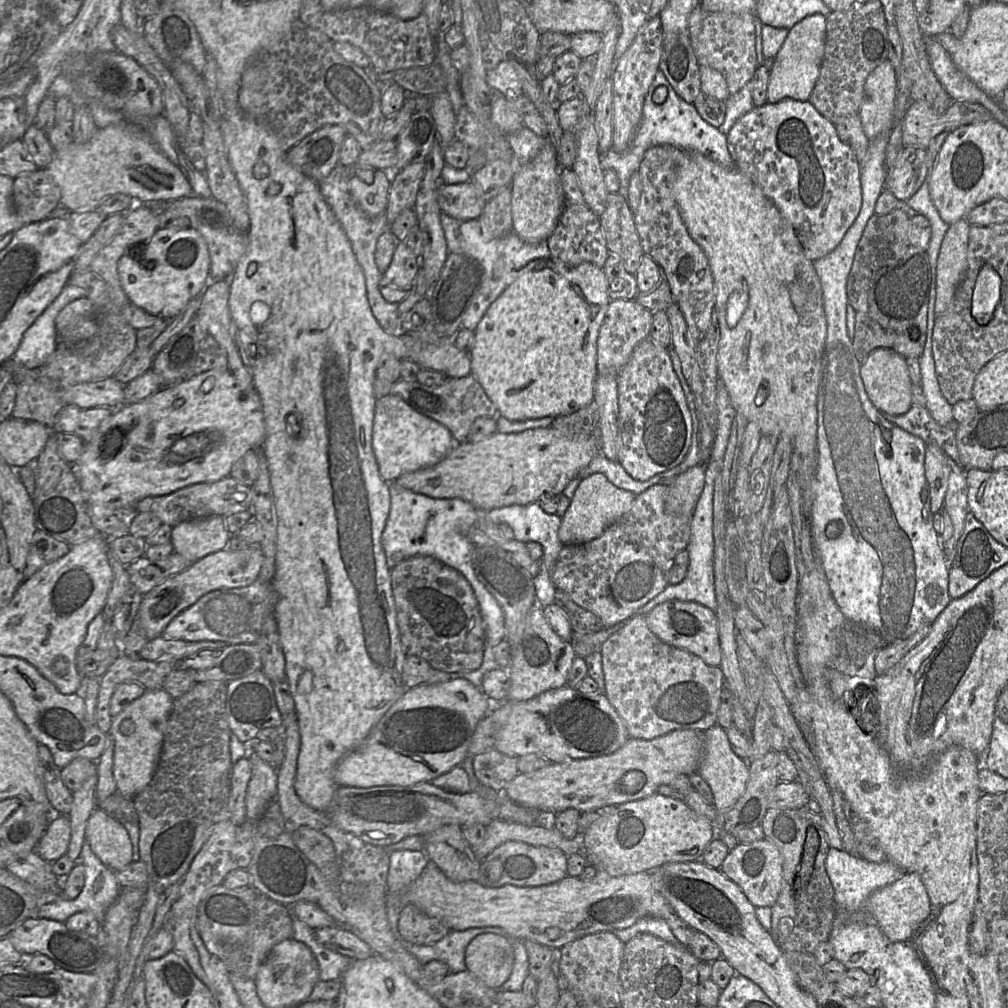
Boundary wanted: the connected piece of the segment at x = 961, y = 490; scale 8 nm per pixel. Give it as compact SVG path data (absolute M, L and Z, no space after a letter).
M948 456L950 473L943 509L949 514L953 524L953 538L958 541L968 513L966 470Z

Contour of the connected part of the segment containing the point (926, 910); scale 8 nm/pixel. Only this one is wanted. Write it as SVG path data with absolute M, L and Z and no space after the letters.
M905 872L898 880L875 890L866 904L868 918L875 922L892 942L913 940L916 930L930 913L930 900L925 886L916 872Z

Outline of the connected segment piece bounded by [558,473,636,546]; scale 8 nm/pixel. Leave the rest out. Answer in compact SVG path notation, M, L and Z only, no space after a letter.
M592 474L581 481L571 499L570 507L562 517L559 540L564 546L580 545L600 537L609 526L630 511L635 500L633 493L616 487L604 474Z

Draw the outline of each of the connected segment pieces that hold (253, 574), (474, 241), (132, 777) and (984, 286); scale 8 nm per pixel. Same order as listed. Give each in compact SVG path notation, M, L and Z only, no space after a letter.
M251 547L239 552L225 549L208 555L142 595L135 617L138 618L147 639L154 639L163 634L172 619L192 606L203 595L218 589L241 588L251 585L259 577L262 564L263 553L258 547Z
M441 212L441 225L449 253L465 254L476 259L484 269L484 281L472 300L462 322L462 328L474 331L490 305L516 279L519 271L529 262L551 258L547 241L530 244L514 231L501 238L485 237L478 219L460 220Z
M163 688L146 690L112 718L109 736L115 742L113 776L117 792L125 798L133 799L150 783L159 762L164 727L173 702L173 698Z
M985 264L980 269L972 295L971 313L979 325L990 322L1000 299L999 274L990 265Z

